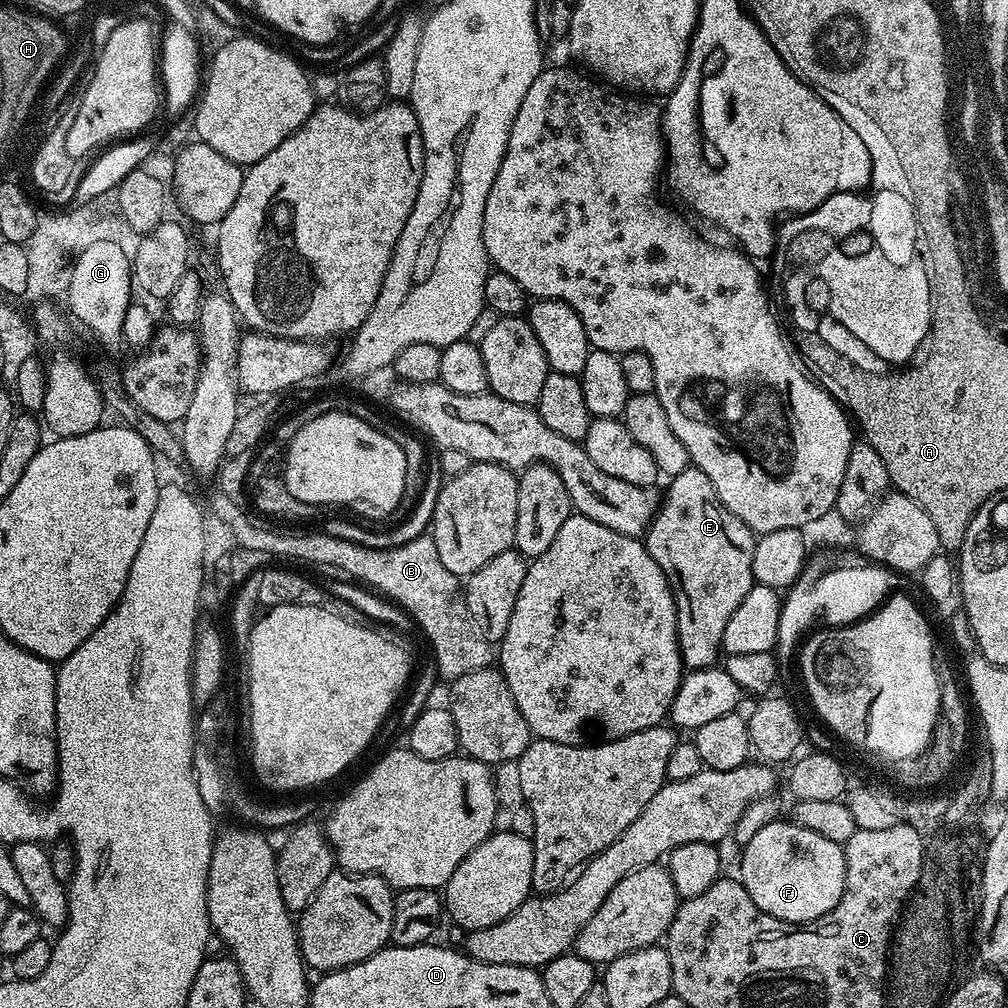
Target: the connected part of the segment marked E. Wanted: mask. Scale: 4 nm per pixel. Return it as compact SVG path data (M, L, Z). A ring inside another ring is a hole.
M689 466L682 470L682 474L671 477L667 484L668 489L665 487L662 492L660 509L656 511L656 517L652 519L652 525L642 539L650 558L654 558L658 566L662 566L662 574L666 574L672 588L672 597L676 603L680 657L685 669L711 668L721 659L722 634L726 634L726 625L729 624L734 610L738 610L742 598L746 598L746 594L750 594L752 589L757 537L746 526L746 522L742 522L742 518L738 518L721 502L710 478L706 478L700 468Z

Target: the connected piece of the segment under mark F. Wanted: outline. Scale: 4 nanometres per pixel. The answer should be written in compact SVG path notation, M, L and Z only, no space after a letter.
M791 819L772 820L764 824L748 840L744 853L740 856L739 883L754 898L756 906L774 918L784 920L787 924L808 924L820 916L825 916L842 898L846 882L846 858L841 845L830 842L830 838L822 838L822 834L814 834L814 830L806 830L806 826L798 826Z

